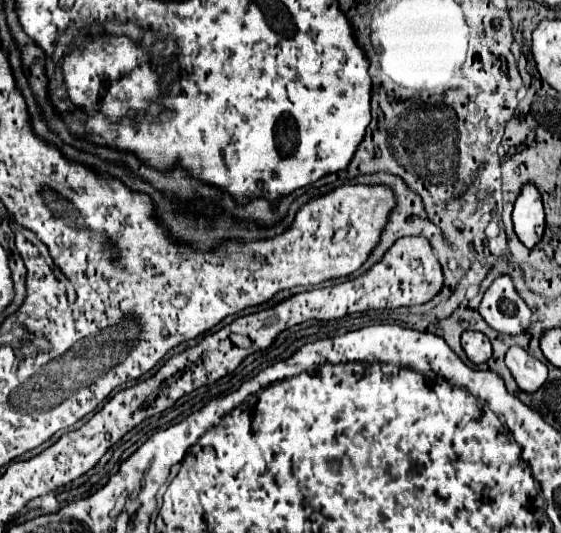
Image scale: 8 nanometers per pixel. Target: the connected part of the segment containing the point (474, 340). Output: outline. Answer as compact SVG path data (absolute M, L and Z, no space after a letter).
M465 331L461 337L461 345L463 345L463 351L467 353L469 361L475 365L487 363L491 357L491 343L483 333Z

